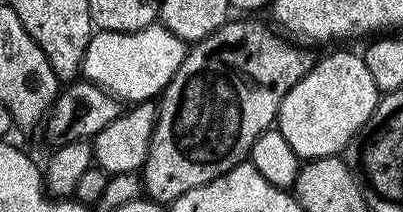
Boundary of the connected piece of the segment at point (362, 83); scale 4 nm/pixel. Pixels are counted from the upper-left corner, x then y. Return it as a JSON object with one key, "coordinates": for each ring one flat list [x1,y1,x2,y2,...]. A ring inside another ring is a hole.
{"coordinates":[[359,52,332,53,315,62,297,85,282,99,278,128,282,135,286,135,286,143,294,147,294,151,301,159,314,157,335,157,341,151,349,148,350,142,358,130,370,119,376,109,378,91,374,87,374,79,370,71,366,71,366,63]]}

